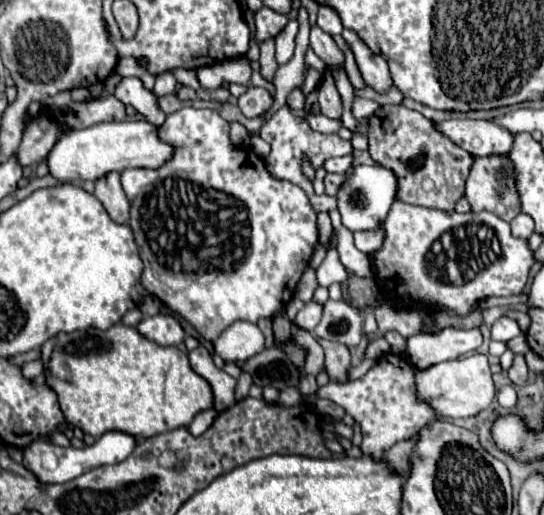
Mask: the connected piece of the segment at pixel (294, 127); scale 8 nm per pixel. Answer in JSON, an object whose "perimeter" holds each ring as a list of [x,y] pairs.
{"perimeter":[[[288,107],[278,109],[278,111],[264,123],[264,127],[262,127],[262,131],[260,131],[260,137],[262,137],[264,141],[268,141],[270,147],[272,147],[272,151],[270,151],[270,155],[268,155],[268,161],[266,161],[266,163],[268,163],[268,173],[270,173],[272,177],[276,177],[276,179],[284,179],[284,181],[292,181],[294,185],[300,185],[300,187],[308,193],[312,205],[314,205],[316,209],[320,209],[320,207],[322,207],[322,197],[326,197],[326,195],[320,195],[320,197],[314,195],[310,181],[308,181],[308,179],[302,175],[302,171],[300,171],[302,155],[308,155],[314,167],[322,167],[328,157],[344,157],[344,155],[350,155],[350,153],[352,153],[350,141],[344,141],[344,139],[340,139],[338,135],[314,133],[314,131],[310,129],[308,121],[302,119],[302,117],[294,117],[294,115],[288,111]]]}

